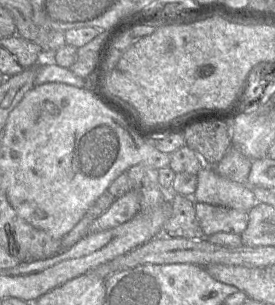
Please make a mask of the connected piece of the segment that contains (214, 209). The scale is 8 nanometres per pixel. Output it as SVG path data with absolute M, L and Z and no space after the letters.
M195 202L194 207L205 237L218 232L241 235L247 227L248 212L200 202Z

